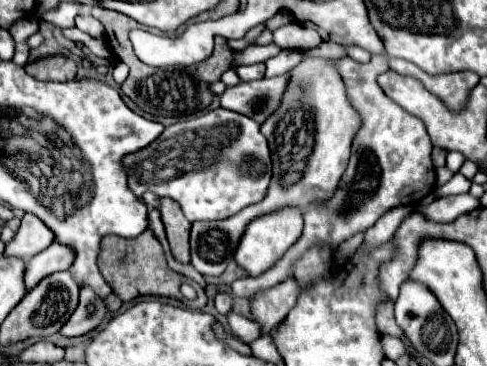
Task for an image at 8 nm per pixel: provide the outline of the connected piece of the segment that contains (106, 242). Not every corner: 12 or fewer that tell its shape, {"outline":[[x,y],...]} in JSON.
{"outline":[[149,229],[125,239],[101,241],[99,269],[113,293],[173,297],[203,309],[205,289],[197,299],[179,293],[187,279],[167,267]]}

